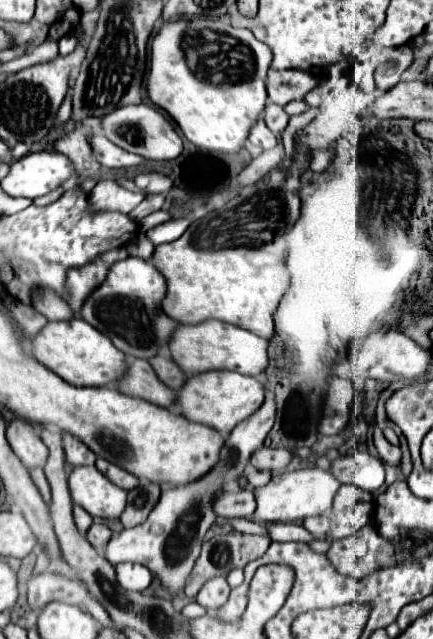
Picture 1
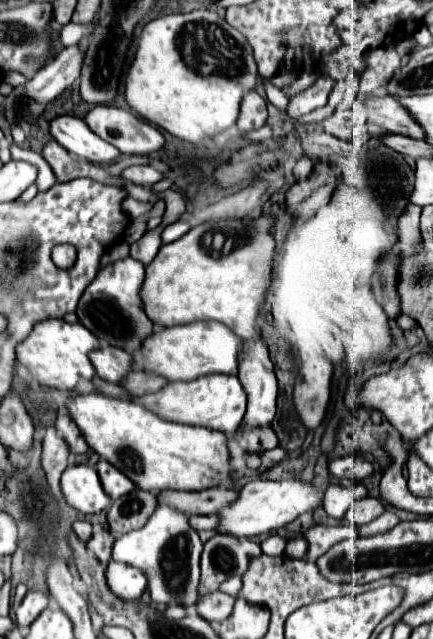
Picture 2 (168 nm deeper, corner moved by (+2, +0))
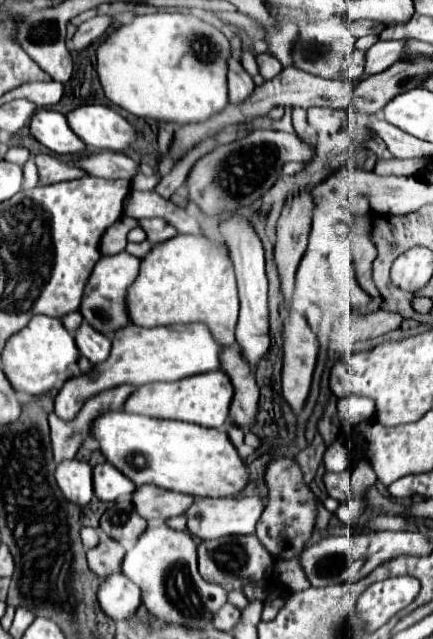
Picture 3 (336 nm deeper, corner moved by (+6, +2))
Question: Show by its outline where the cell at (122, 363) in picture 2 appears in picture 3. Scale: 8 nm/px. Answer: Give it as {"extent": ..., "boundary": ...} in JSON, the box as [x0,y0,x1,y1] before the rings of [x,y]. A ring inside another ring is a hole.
{"extent":[75,322,111,364],"boundary":[[[83,322],[77,328],[77,332],[75,332],[75,344],[79,346],[79,352],[91,364],[99,364],[99,362],[107,360],[109,350],[111,350],[111,340],[103,338],[103,334],[99,334],[97,330],[91,330],[91,326],[87,326],[87,322]]]}

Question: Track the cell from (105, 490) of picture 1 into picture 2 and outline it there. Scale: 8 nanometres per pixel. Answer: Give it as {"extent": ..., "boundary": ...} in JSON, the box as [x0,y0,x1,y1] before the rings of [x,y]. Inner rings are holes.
{"extent":[61,464,113,514],"boundary":[[[89,464],[69,466],[61,476],[61,490],[67,504],[83,514],[97,514],[109,510],[113,502],[103,490],[97,470]]]}

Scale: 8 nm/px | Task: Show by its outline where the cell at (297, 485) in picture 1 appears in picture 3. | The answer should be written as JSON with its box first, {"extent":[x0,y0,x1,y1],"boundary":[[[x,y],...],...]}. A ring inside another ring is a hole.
{"extent":[185,496,265,540],"boundary":[[[251,496],[251,498],[195,498],[195,502],[185,510],[187,530],[201,540],[235,536],[235,534],[253,534],[263,508],[265,508],[265,500],[259,500],[257,496]]]}

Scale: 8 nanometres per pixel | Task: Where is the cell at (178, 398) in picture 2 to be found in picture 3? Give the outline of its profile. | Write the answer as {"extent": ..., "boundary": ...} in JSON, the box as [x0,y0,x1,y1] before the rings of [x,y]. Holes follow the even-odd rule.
{"extent":[123,370,233,428],"boundary":[[[213,370],[213,372],[203,372],[203,374],[177,380],[177,382],[155,382],[155,384],[139,386],[135,394],[127,398],[127,402],[123,404],[123,410],[133,414],[153,416],[153,418],[193,422],[207,428],[221,428],[227,420],[231,398],[233,398],[233,386],[227,374],[221,370]]]}

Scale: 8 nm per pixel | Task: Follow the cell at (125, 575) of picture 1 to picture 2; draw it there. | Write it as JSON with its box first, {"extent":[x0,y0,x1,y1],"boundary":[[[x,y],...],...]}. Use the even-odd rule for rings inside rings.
{"extent":[107,562,147,600],"boundary":[[[109,562],[107,584],[115,596],[123,600],[135,600],[135,598],[141,598],[143,590],[147,588],[147,578],[143,576],[143,572],[139,572],[137,568],[131,568],[129,564]]]}

